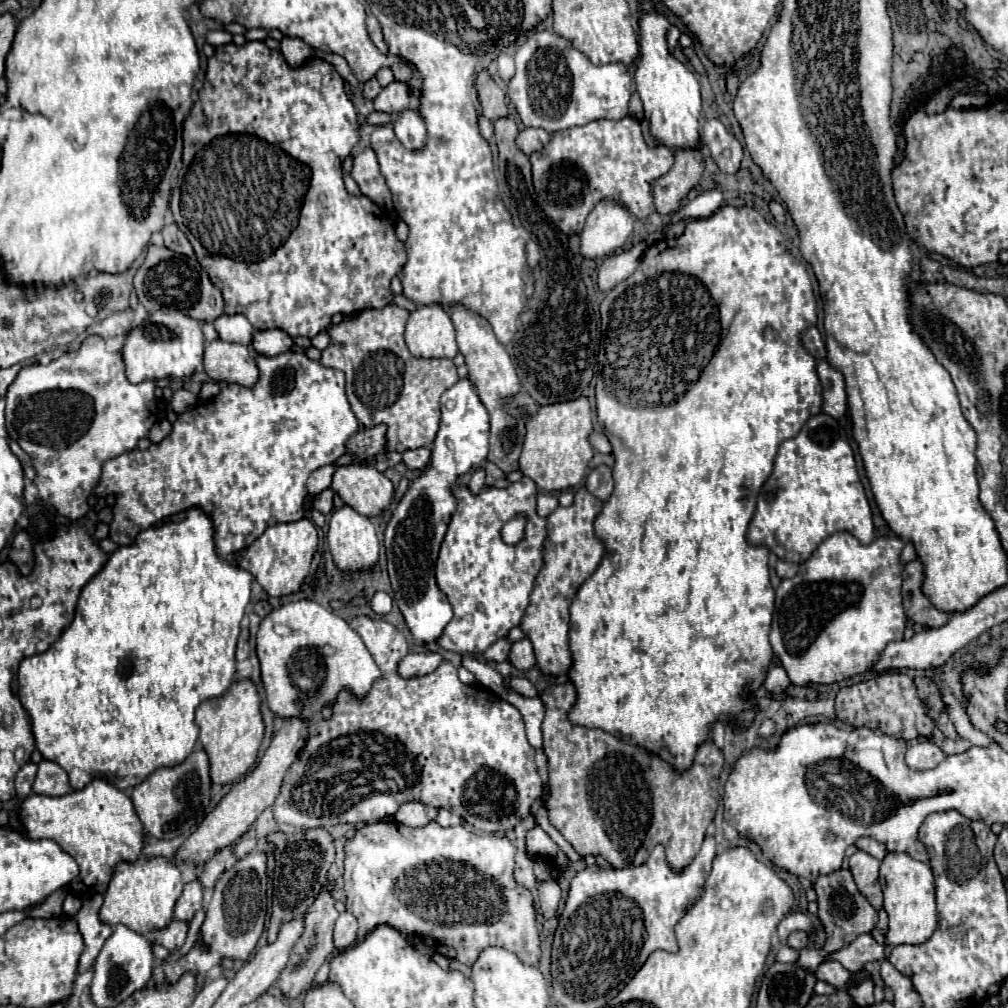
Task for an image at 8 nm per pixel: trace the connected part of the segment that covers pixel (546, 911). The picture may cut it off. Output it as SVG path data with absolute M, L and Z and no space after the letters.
M550 880L550 882L542 882L538 886L538 898L540 898L540 910L542 910L542 916L548 920L556 914L558 910L558 902L560 902L560 886L558 882Z

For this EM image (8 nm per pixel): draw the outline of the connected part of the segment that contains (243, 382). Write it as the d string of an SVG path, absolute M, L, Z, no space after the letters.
M212 340L204 346L204 372L214 382L234 382L240 386L254 386L258 368L248 346L224 340Z

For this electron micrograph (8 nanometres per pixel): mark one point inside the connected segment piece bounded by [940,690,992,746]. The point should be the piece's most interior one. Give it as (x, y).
(956, 713)

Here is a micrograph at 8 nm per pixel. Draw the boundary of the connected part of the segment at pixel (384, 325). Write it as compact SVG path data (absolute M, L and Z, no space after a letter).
M394 302L380 310L362 310L354 318L344 318L340 324L328 326L330 344L322 350L320 364L336 368L346 374L346 396L354 416L364 428L386 424L386 450L406 452L412 448L428 448L434 442L440 424L440 396L458 382L456 366L452 360L426 360L414 358L404 342L404 326L410 312L396 306Z

